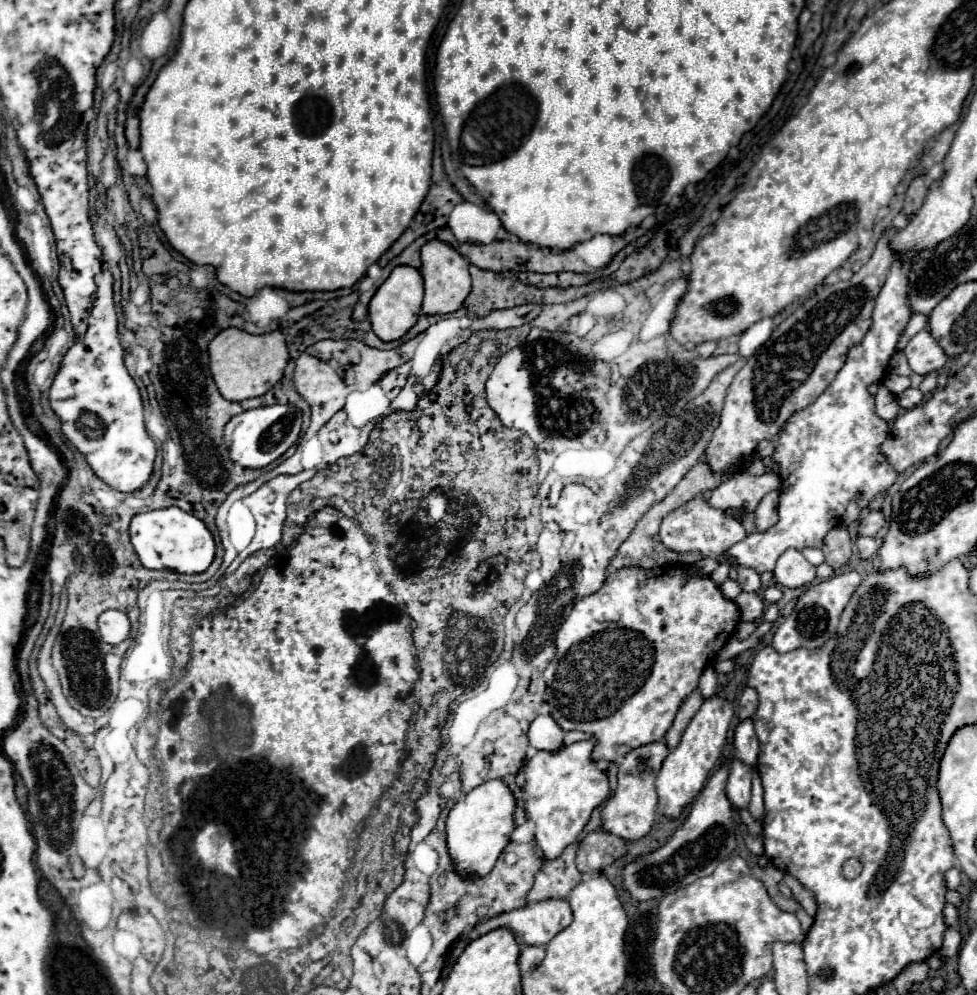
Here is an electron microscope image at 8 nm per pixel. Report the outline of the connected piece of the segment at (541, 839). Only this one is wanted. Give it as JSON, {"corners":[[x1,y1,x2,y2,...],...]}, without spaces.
{"corners":[[587,740,587,742,575,742,575,744,569,744,569,746,561,746,559,750,555,752,537,752,529,766,525,768,525,808,529,810,529,816,531,820,535,822,535,842,539,844,539,848,545,852,545,858,559,858,565,850,565,846,573,844,579,834,583,832,583,828,587,826,593,810,597,806,601,806,607,798,609,798,609,778,603,770,597,768,597,764,593,762,591,758,591,752,593,752,593,742]]}

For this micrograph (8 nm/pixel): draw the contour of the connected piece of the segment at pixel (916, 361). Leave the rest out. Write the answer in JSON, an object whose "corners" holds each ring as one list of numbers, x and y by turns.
{"corners":[[921,330,919,334,915,334,909,340,905,354,909,360,909,368,921,376,941,370,947,362,945,350,937,346,937,340,933,338,933,334,929,334,929,330]]}

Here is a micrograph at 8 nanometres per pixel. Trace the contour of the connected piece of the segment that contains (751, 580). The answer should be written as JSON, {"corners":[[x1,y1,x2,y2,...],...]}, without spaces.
{"corners":[[737,566,737,570,739,570,739,582,741,582,743,590,747,590,747,592,761,590,761,580,755,570,749,570,747,566]]}

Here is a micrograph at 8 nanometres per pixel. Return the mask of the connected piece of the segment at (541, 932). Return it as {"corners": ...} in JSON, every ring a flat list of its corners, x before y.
{"corners":[[545,900,545,902,537,902,537,904,529,904,525,908,519,908,519,910,511,910,511,912,505,912,505,914,499,914,495,918,489,918,481,924,477,924,475,928,467,930,461,934,459,940,455,940,449,956,451,956,451,962,449,966,445,968,443,976,451,970,453,962,457,960,457,956,463,952,463,948,467,946,469,940,481,936,481,934,487,934,489,930,495,930,495,928,509,928,523,944,531,944,531,946,545,946,553,936,557,936,561,930,565,930,565,926,569,926,569,922,573,922,573,910,569,910,569,902,567,900]]}

